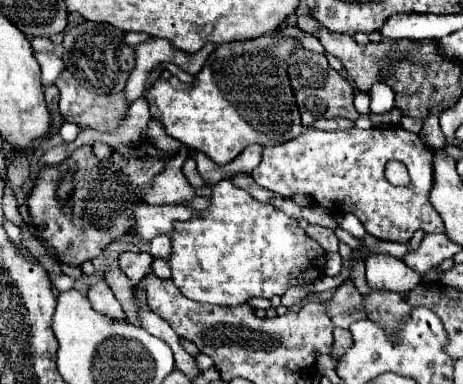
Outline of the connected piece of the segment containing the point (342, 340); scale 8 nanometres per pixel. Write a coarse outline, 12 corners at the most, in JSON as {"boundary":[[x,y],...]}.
{"boundary":[[335,328],[333,352],[337,356],[353,344],[351,332]]}

